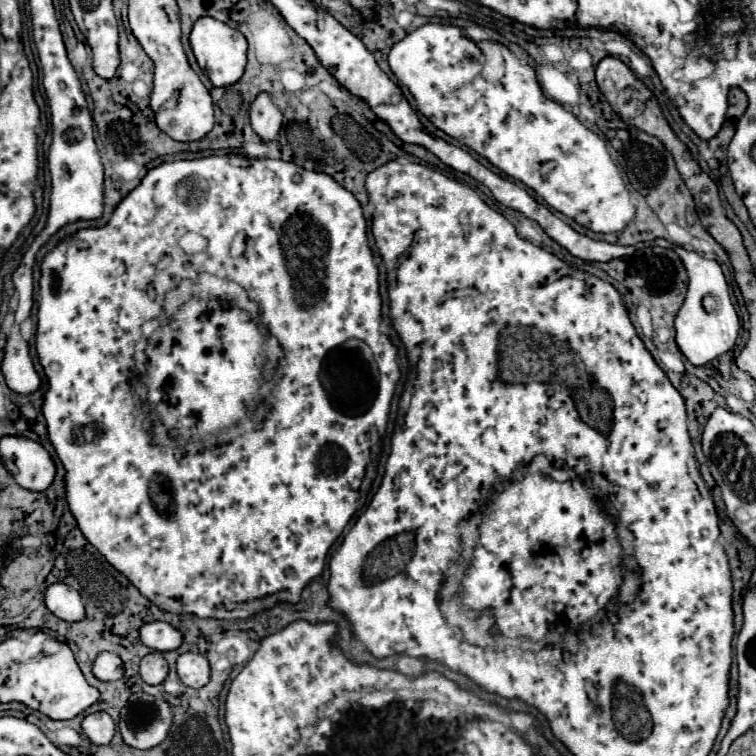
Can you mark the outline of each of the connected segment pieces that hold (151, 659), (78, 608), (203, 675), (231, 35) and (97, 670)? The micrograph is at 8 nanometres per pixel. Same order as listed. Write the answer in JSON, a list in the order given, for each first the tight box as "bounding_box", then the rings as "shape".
[{"bounding_box":[139,652,169,686],"shape":[[[151,652],[141,660],[139,674],[147,684],[153,684],[153,686],[161,684],[167,678],[167,672],[169,672],[167,662],[159,652]]]},{"bounding_box":[45,584,85,622],"shape":[[[51,584],[45,592],[45,604],[65,622],[79,622],[85,618],[85,606],[79,592],[67,584]]]},{"bounding_box":[177,654,209,688],"shape":[[[181,654],[177,658],[177,674],[183,684],[191,688],[201,688],[209,682],[209,662],[201,654]]]},{"bounding_box":[189,16,247,88],"shape":[[[205,16],[203,20],[195,22],[191,36],[189,36],[189,42],[191,42],[193,54],[197,58],[197,64],[201,66],[201,70],[207,72],[213,86],[219,86],[219,88],[231,86],[243,76],[245,64],[247,64],[247,40],[235,28]]]},{"bounding_box":[93,652,123,682],"shape":[[[101,652],[93,662],[93,674],[103,682],[119,680],[123,672],[123,660],[115,652]]]}]

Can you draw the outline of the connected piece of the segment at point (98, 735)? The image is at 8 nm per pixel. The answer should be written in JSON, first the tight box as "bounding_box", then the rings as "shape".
{"bounding_box":[83,712,115,744],"shape":[[[95,712],[85,716],[83,732],[93,744],[109,744],[115,736],[115,722],[107,712]]]}

